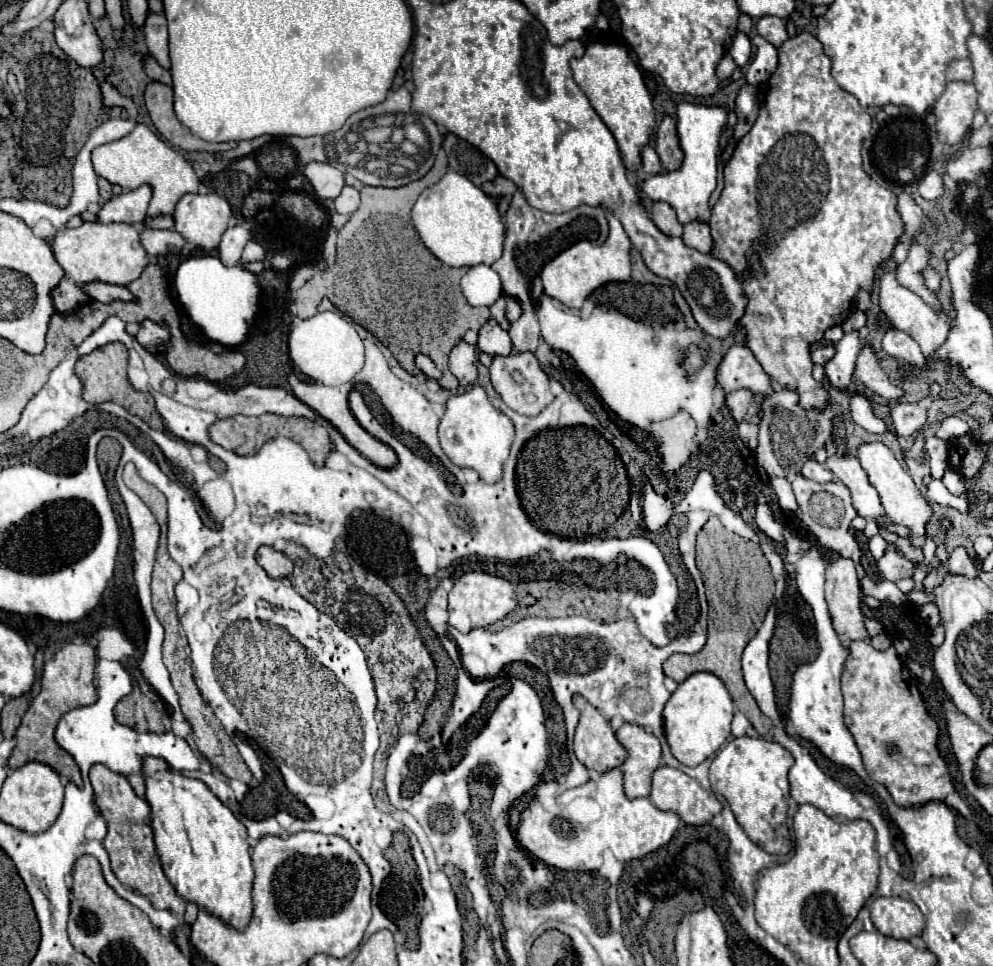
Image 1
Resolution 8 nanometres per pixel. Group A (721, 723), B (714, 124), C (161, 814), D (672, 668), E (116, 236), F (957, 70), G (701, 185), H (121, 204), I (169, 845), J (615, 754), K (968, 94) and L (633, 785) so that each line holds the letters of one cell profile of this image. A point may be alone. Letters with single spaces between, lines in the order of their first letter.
A
B G
C I
D
E
F
H
J
K
L

